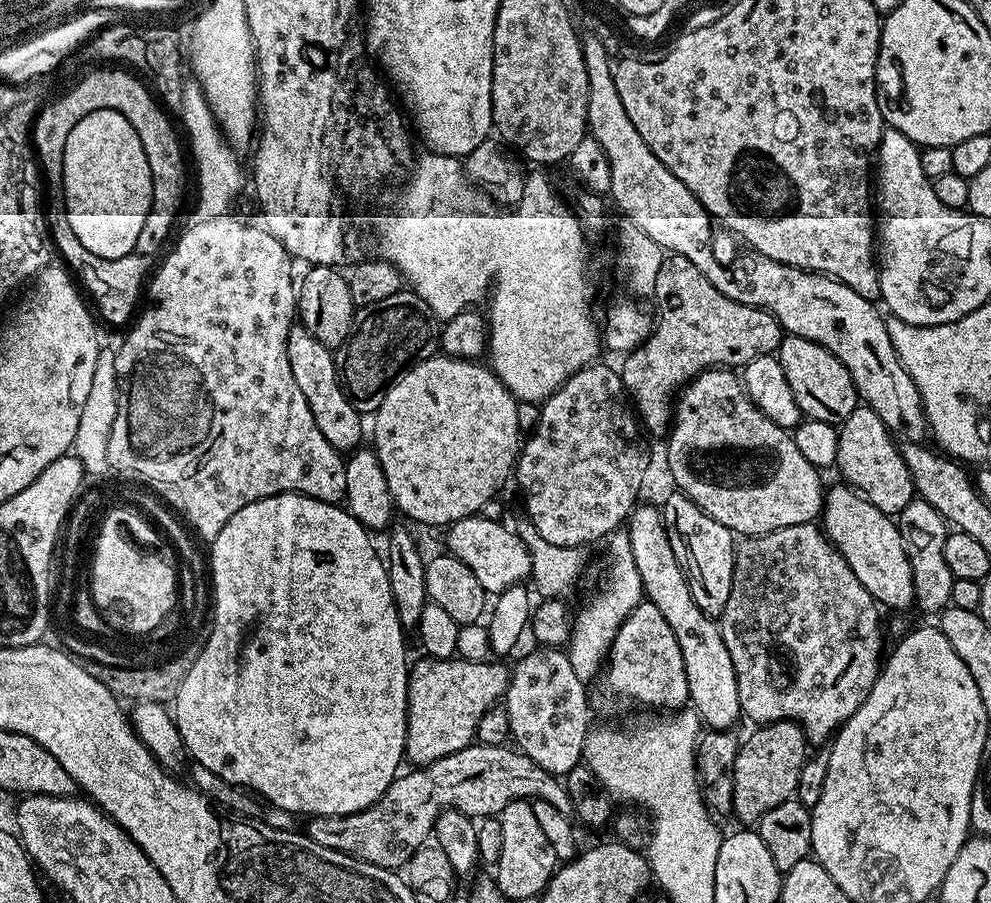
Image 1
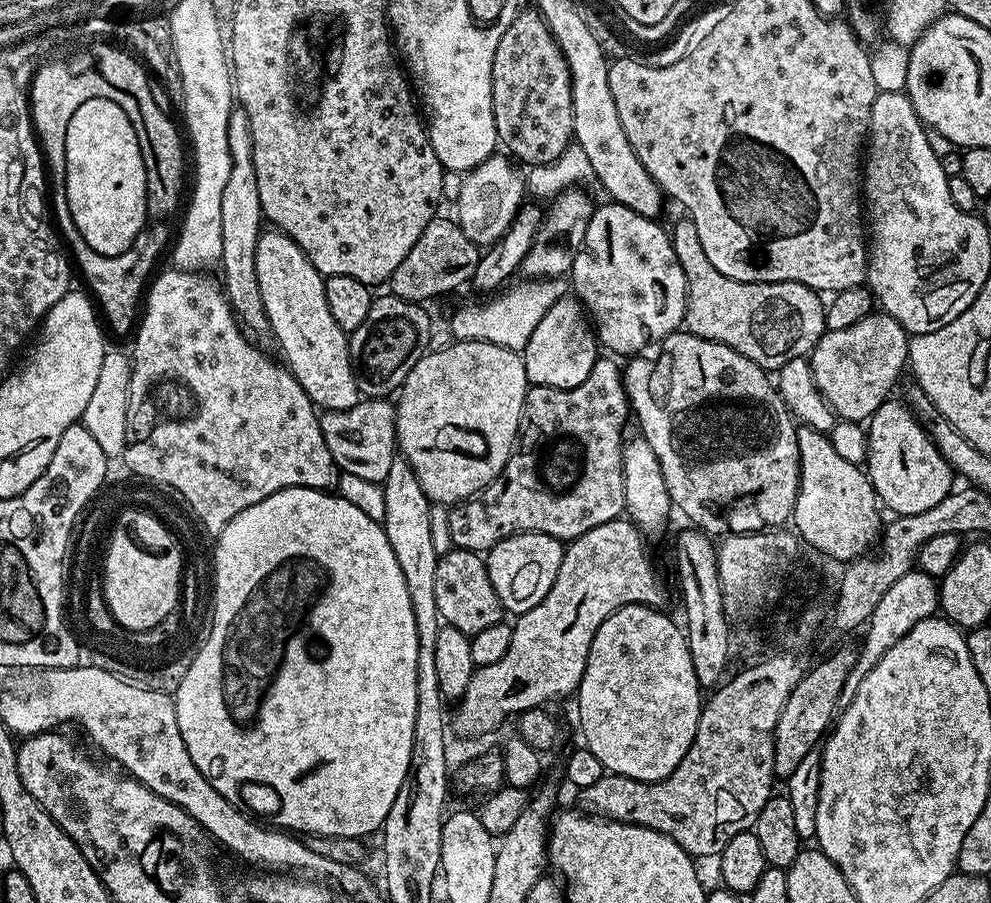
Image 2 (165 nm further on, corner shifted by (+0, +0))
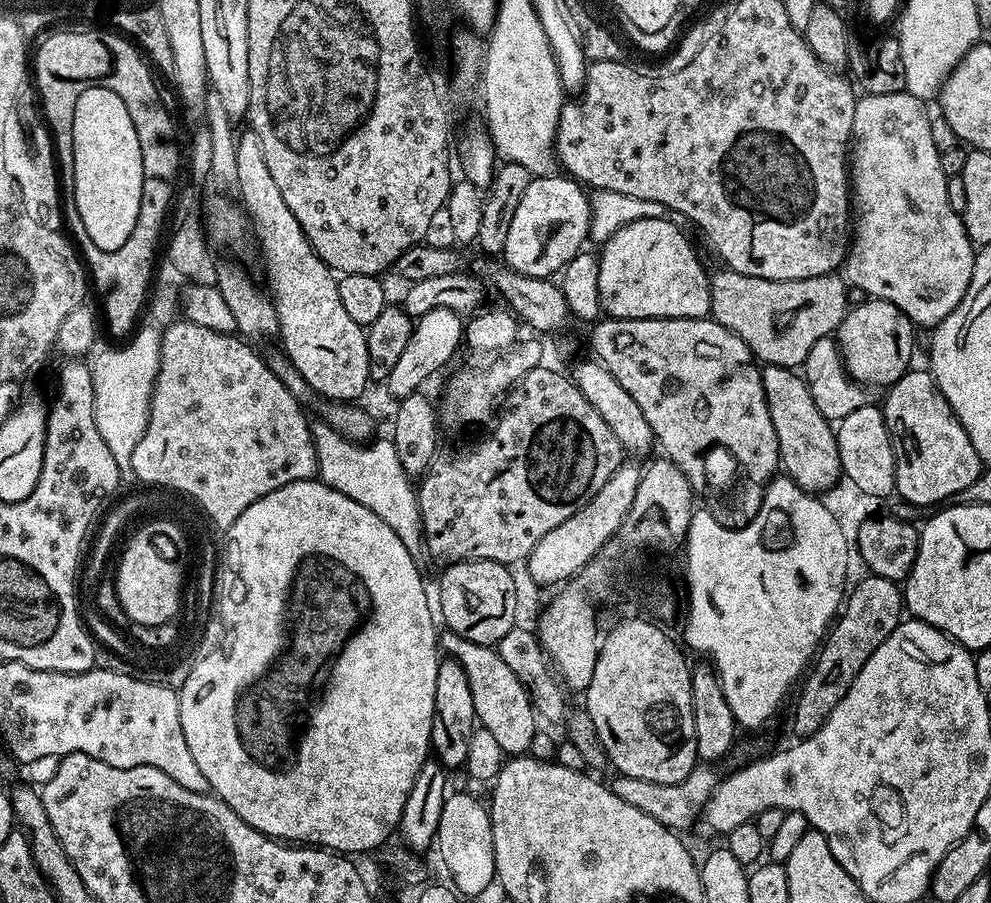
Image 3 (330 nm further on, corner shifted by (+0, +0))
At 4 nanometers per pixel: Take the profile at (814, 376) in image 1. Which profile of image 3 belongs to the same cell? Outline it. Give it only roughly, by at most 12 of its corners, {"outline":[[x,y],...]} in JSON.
{"outline":[[861,299],[834,333],[848,375],[877,390],[909,371],[912,320]]}

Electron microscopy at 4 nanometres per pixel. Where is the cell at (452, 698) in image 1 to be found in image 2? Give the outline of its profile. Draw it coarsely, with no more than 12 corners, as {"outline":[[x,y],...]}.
{"outline":[[631,520],[565,547],[558,578],[473,672],[462,731],[571,697],[598,626],[663,605]]}

